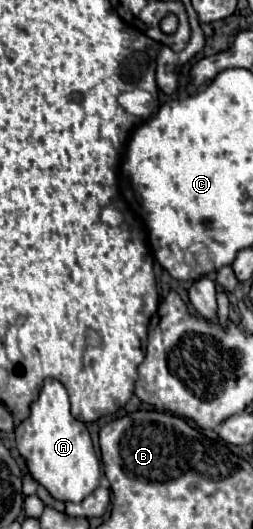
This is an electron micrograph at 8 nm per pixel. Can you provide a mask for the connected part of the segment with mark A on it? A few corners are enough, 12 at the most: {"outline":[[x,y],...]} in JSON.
{"outline":[[46,379],[16,427],[30,475],[58,501],[100,485],[86,425]]}

